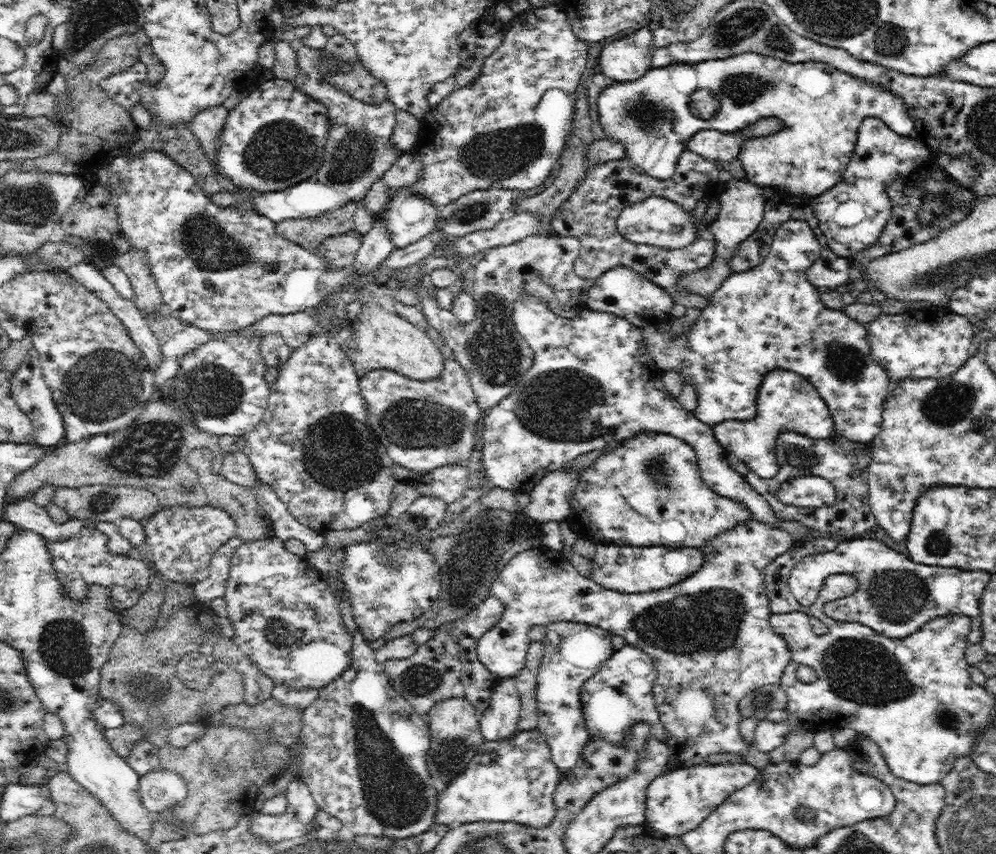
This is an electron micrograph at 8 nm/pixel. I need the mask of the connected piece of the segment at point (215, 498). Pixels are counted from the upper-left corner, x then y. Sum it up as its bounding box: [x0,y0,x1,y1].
[200,474,274,541]

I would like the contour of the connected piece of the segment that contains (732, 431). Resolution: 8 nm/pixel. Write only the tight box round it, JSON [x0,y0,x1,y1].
[713,370,835,479]

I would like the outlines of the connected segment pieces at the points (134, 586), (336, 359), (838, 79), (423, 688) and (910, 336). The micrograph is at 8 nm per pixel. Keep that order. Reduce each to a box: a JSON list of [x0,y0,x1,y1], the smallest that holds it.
[[47,525,151,613],[243,216,398,534],[597,52,913,199],[384,630,463,718],[868,305,974,384]]

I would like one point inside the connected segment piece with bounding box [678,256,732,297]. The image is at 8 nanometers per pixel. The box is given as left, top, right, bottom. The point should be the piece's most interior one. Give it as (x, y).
(705, 281)

